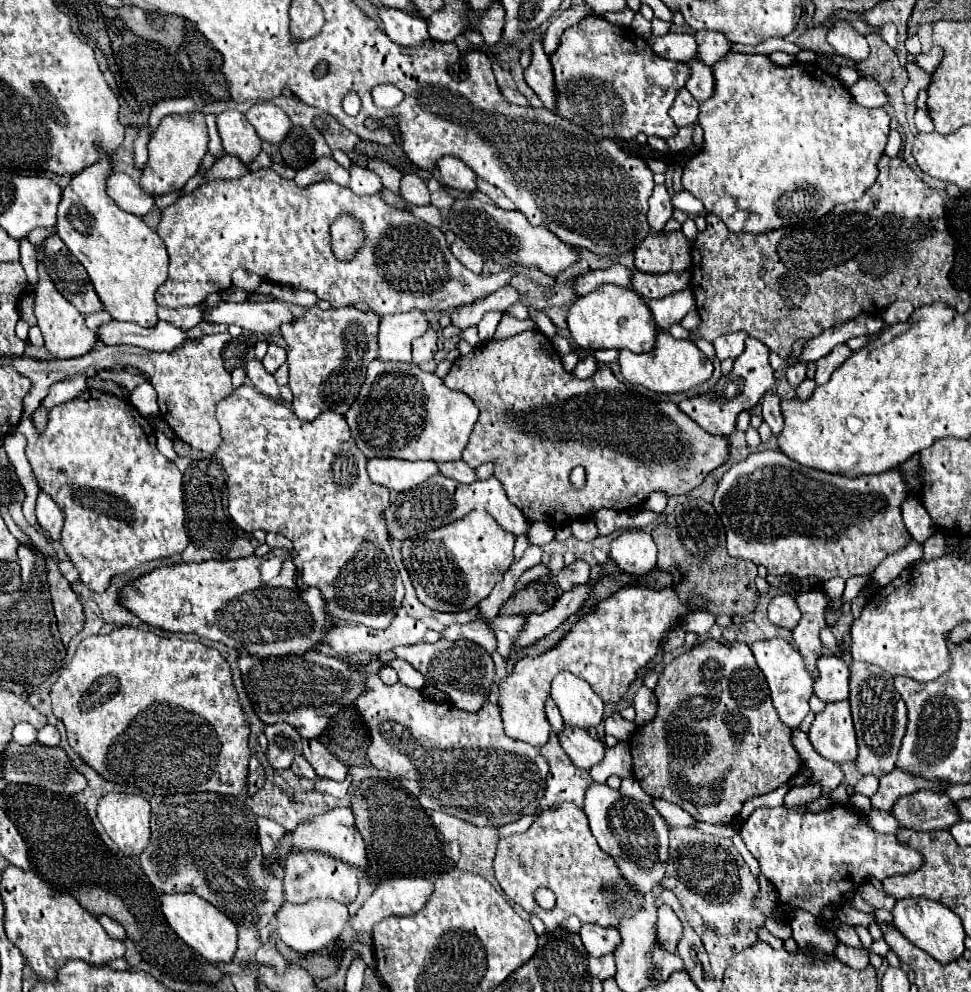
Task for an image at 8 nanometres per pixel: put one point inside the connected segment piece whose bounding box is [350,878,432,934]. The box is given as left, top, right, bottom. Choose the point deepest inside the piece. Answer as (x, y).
(398, 896)

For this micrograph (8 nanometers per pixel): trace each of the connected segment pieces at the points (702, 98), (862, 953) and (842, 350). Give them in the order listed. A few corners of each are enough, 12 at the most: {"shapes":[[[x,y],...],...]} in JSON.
{"shapes":[[[688,62],[686,90],[702,104],[714,94],[712,66]],[[838,942],[834,956],[858,970],[868,966],[866,948]],[[846,344],[816,360],[816,384],[826,384],[832,372],[852,354]]]}

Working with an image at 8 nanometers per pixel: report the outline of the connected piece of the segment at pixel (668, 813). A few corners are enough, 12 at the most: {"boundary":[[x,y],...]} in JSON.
{"boundary":[[654,800],[656,810],[672,826],[696,828],[696,818],[680,806]]}

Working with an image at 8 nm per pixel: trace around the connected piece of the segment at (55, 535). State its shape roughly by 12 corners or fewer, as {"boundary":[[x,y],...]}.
{"boundary":[[38,494],[36,518],[52,540],[60,538],[64,514],[48,494]]}

